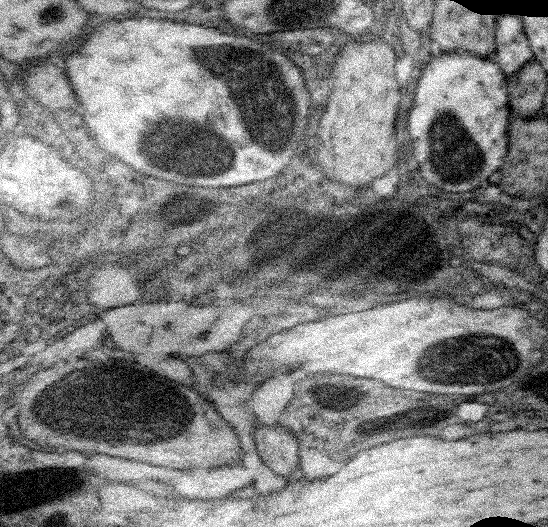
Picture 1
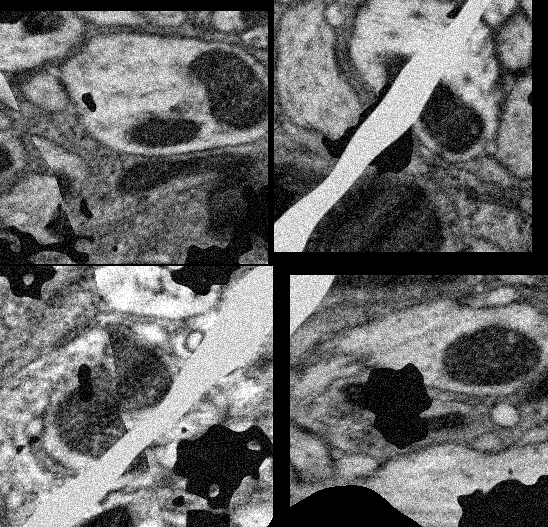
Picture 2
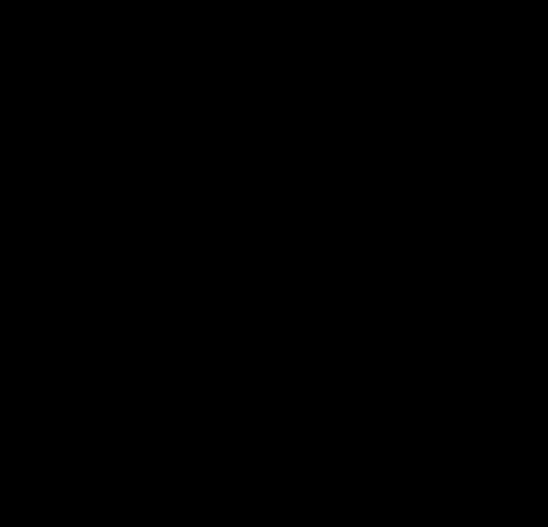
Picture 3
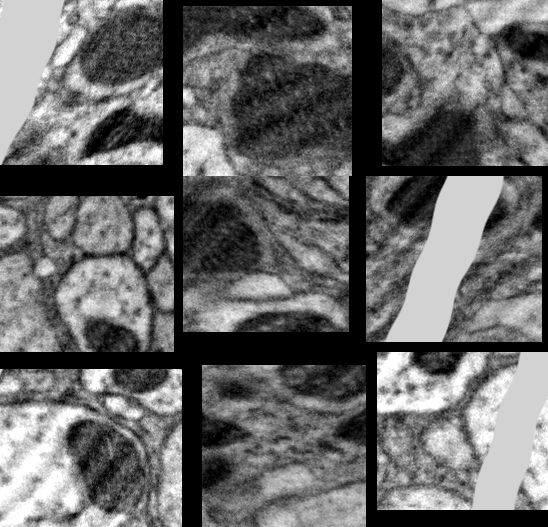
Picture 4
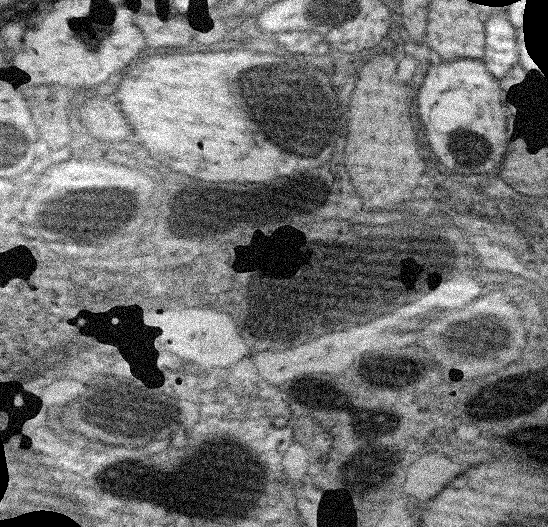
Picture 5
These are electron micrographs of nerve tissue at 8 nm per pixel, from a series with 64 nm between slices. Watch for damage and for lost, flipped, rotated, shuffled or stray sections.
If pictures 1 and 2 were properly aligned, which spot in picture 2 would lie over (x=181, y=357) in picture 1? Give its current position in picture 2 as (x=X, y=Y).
(x=164, y=319)

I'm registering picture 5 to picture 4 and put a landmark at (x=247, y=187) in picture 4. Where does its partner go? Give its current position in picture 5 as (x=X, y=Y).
(x=445, y=202)

